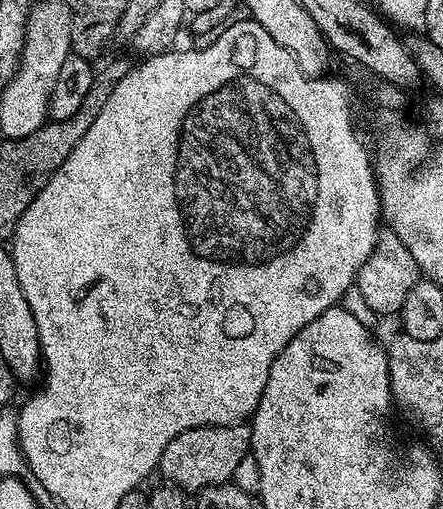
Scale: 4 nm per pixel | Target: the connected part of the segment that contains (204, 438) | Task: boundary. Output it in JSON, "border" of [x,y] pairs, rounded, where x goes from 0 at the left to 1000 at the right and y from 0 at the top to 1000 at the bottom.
{"border":[[[558,829],[521,831],[508,839],[429,843],[375,874],[357,925],[379,939],[372,943],[381,951],[404,957],[409,965],[447,969],[460,957],[517,947],[546,902],[564,892],[567,876],[569,841]]]}

